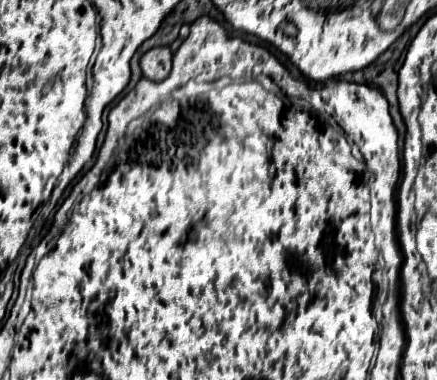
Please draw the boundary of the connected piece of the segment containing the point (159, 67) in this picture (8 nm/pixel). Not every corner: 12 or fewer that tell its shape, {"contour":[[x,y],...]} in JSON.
{"contour":[[168,46],[150,48],[140,58],[142,74],[164,80],[170,74]]}

